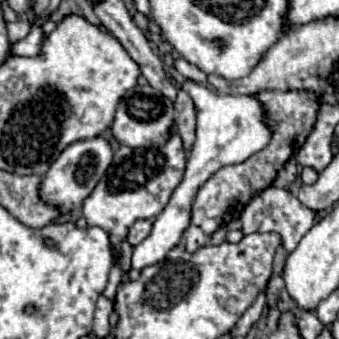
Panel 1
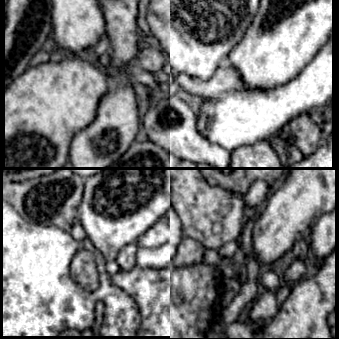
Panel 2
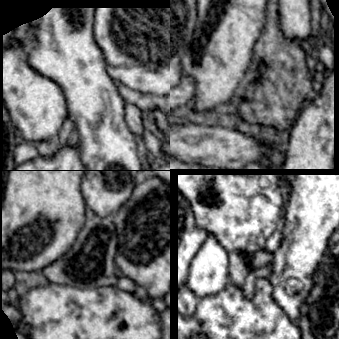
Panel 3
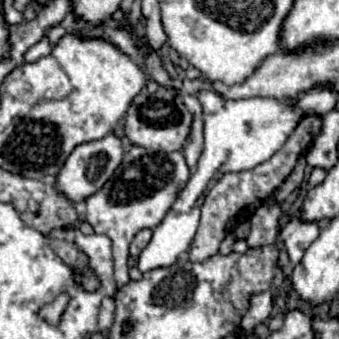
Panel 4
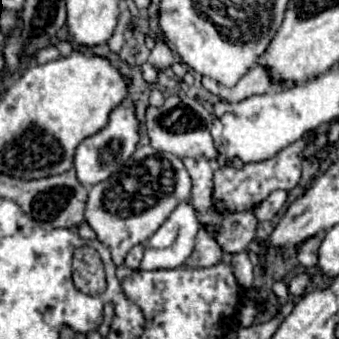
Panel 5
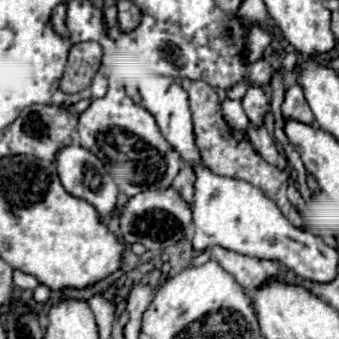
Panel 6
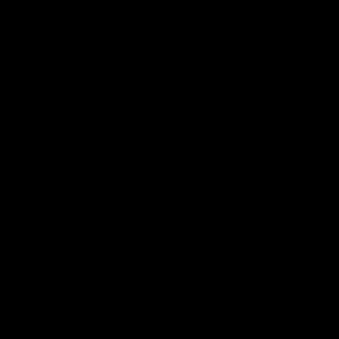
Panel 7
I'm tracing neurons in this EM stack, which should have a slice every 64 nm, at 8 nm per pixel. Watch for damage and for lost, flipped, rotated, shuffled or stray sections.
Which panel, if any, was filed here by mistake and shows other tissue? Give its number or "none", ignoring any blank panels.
none

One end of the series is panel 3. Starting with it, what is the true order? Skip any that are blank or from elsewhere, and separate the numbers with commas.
3, 2, 5, 6, 4, 1

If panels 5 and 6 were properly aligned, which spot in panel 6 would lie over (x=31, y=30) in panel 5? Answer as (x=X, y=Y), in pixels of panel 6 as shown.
(x=9, y=300)

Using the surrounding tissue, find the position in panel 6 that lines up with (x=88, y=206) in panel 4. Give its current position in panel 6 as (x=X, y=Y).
(x=82, y=131)

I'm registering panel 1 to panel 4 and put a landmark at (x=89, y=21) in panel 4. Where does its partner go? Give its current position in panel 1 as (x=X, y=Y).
(x=79, y=19)

